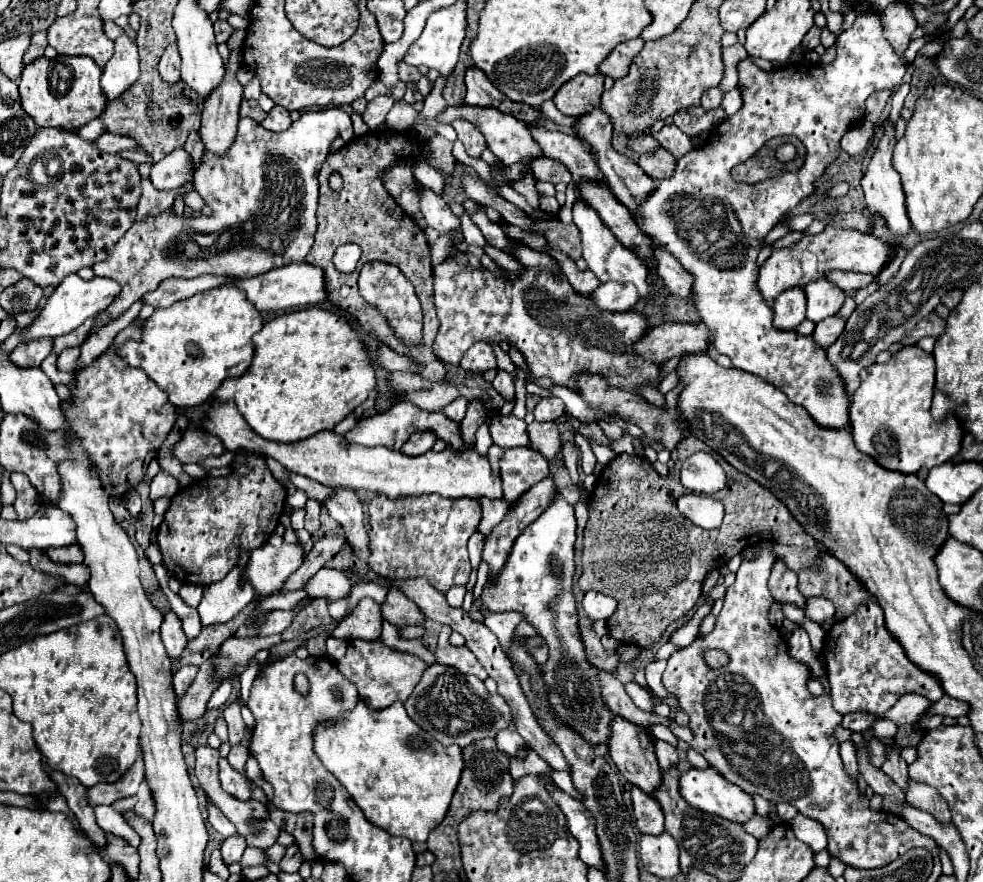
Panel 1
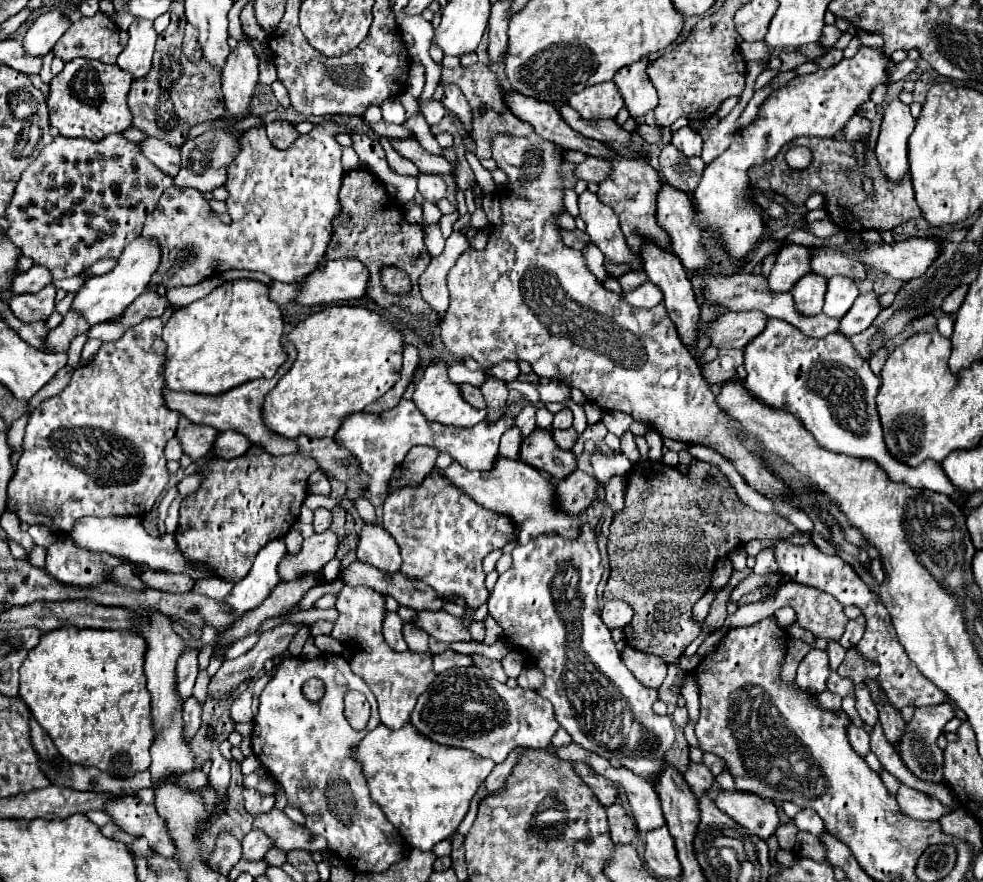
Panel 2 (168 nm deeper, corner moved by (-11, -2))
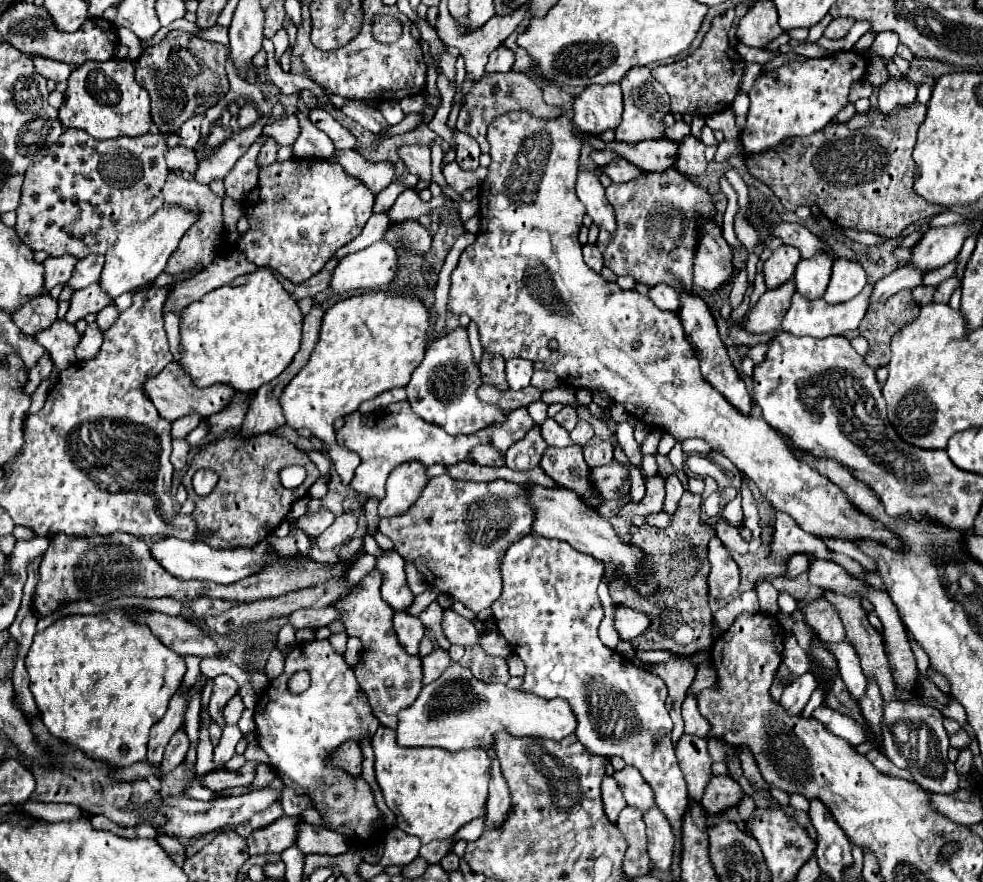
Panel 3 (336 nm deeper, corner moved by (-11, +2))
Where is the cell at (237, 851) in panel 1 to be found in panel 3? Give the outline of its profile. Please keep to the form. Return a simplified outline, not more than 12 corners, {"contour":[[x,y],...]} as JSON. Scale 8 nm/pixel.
{"contour":[[300,816],[254,830],[250,854],[280,854],[294,844]]}

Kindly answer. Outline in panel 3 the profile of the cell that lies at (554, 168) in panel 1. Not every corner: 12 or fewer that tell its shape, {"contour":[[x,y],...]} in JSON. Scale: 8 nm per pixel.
{"contour":[[622,158],[602,166],[612,182],[628,182],[640,174],[634,164]]}

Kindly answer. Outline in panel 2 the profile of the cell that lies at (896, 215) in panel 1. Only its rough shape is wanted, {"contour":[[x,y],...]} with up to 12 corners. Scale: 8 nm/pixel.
{"contour":[[910,106],[884,108],[876,156],[898,182],[908,170]]}

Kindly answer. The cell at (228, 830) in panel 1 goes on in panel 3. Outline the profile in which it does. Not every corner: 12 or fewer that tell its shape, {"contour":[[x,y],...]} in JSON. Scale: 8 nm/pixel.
{"contour":[[230,676],[214,678],[208,704],[218,728],[226,728],[224,704],[238,692]]}

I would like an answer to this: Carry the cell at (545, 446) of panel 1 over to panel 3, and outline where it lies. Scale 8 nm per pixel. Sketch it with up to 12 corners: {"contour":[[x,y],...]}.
{"contour":[[584,420],[576,424],[570,432],[570,440],[578,446],[584,446],[592,436]]}

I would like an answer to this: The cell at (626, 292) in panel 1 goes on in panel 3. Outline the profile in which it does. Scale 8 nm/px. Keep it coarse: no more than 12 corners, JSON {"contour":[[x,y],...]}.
{"contour":[[666,284],[652,286],[648,298],[662,310],[676,312],[678,292]]}

